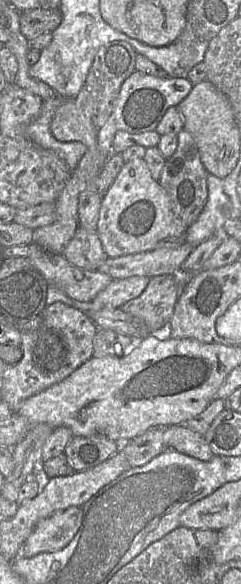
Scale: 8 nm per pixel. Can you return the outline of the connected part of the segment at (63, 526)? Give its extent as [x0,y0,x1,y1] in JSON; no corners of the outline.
[19,506,82,557]

